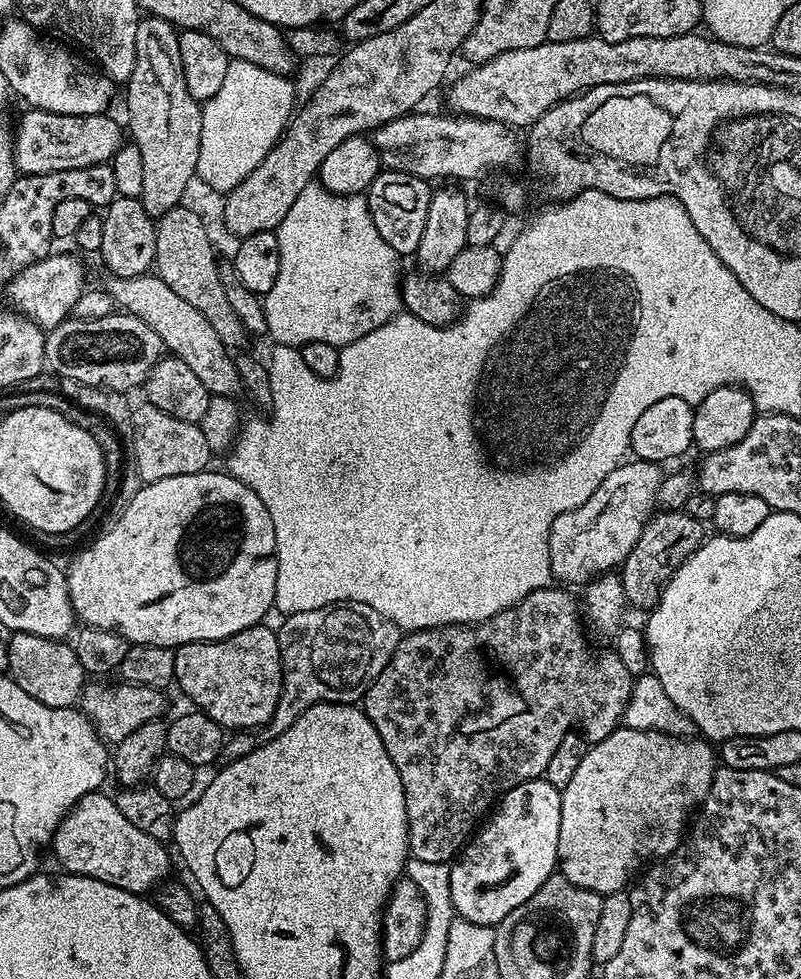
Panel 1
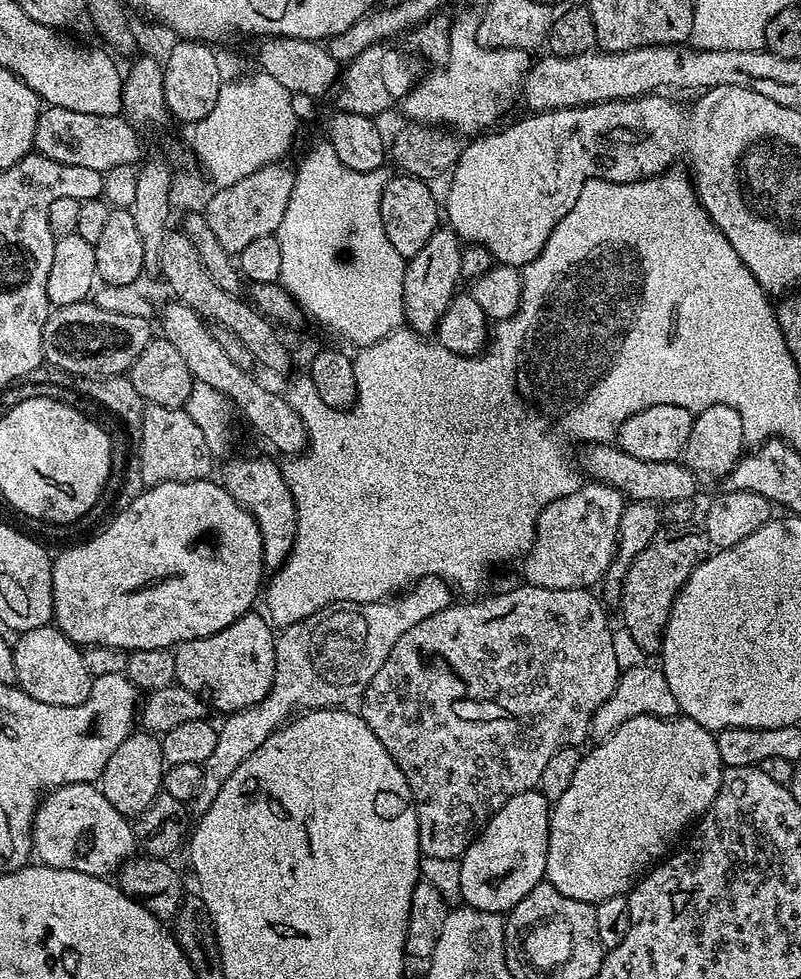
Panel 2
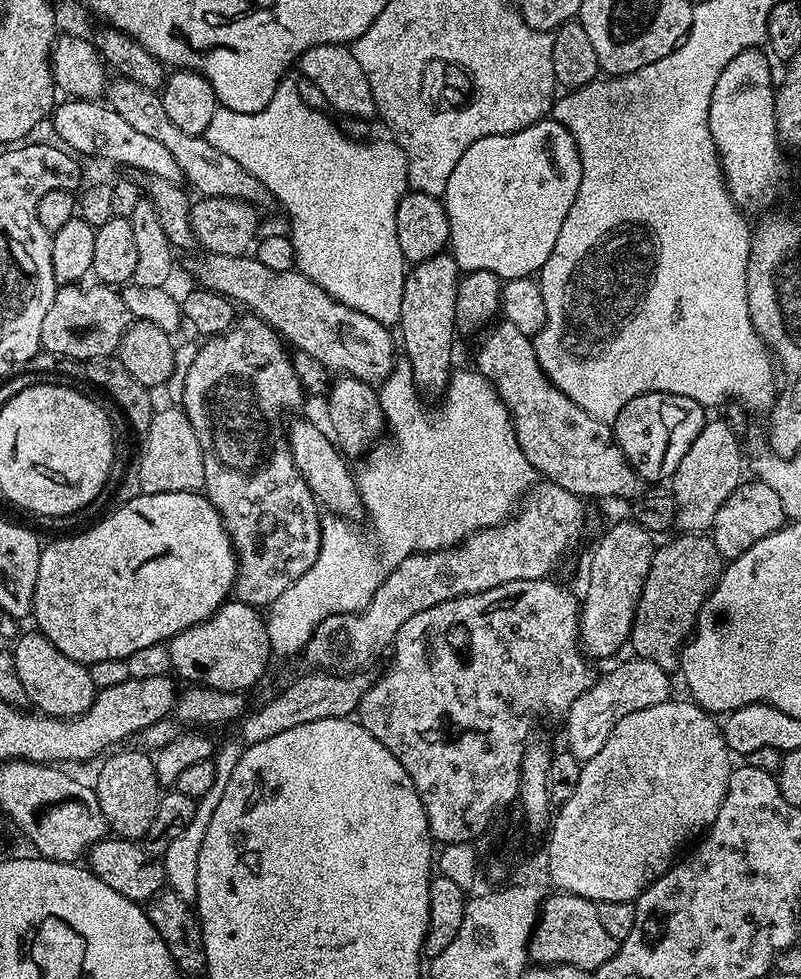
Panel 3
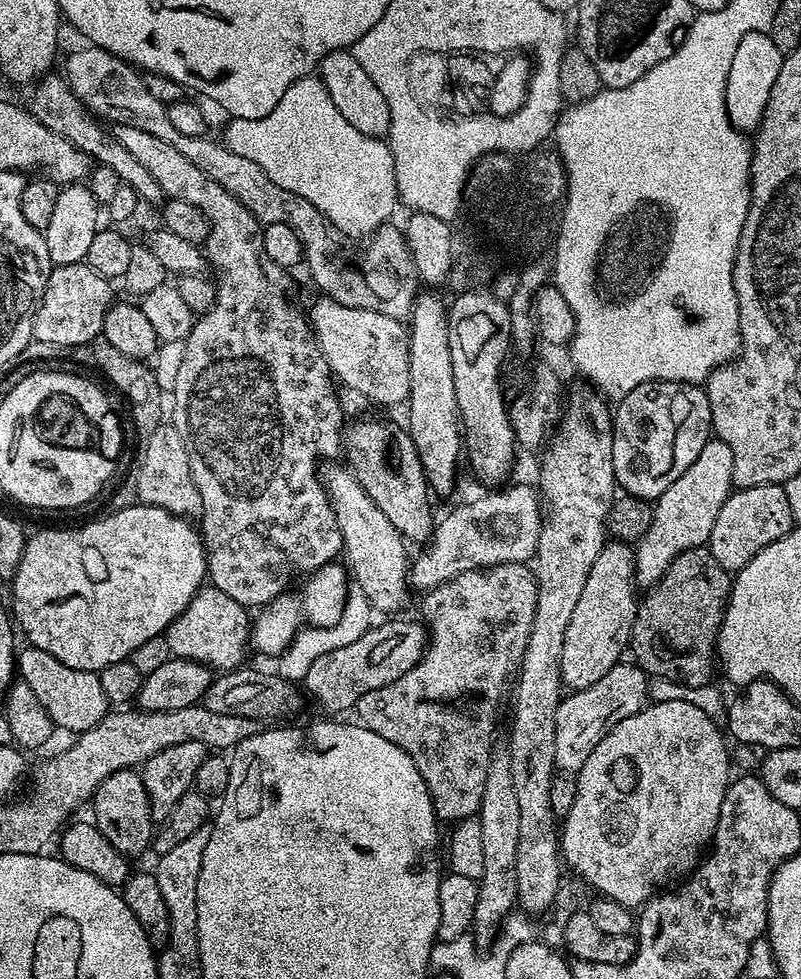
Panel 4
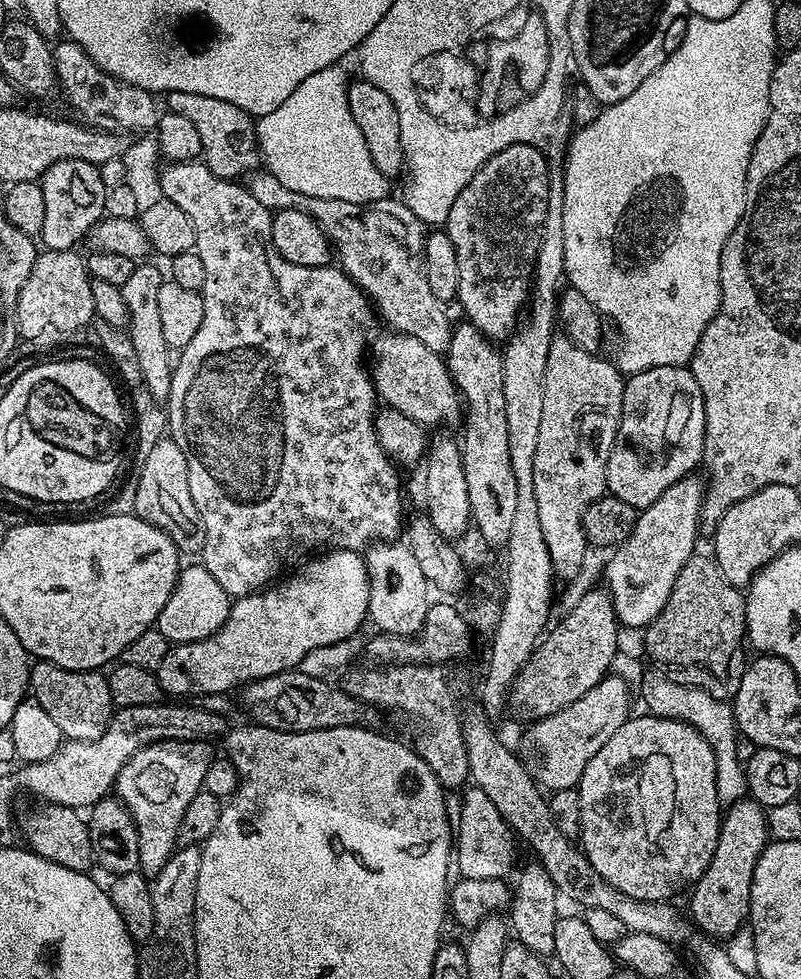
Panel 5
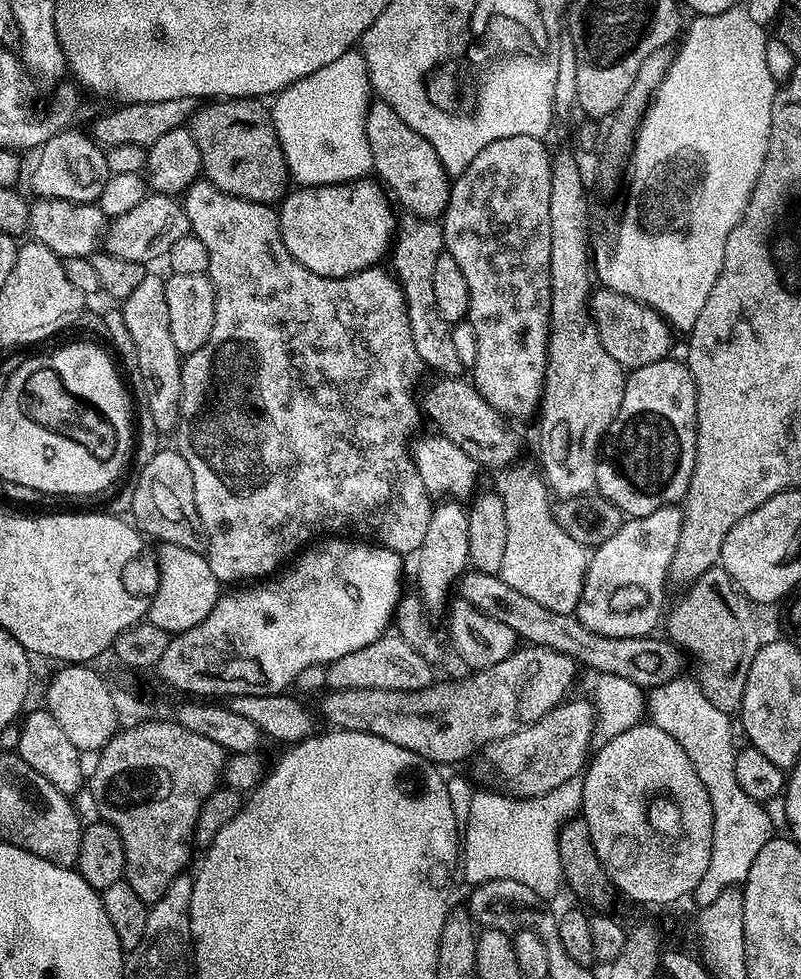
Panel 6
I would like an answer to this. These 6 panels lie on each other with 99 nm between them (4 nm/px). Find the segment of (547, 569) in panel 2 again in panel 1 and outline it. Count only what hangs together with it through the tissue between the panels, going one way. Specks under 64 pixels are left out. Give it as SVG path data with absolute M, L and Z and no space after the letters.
M629 459L610 470L610 474L602 478L602 486L598 486L598 490L578 506L578 510L566 510L566 514L558 514L558 518L554 518L548 539L550 566L553 577L561 585L584 586L589 580L623 565L653 515L662 479L660 468L659 463L651 460Z

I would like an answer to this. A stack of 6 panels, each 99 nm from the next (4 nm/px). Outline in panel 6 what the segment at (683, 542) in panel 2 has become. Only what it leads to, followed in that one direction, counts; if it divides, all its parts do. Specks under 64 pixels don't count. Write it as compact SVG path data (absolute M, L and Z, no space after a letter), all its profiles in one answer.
M719 566L703 572L698 579L691 581L684 590L684 597L673 608L671 605L667 609L667 639L677 646L688 644L688 648L686 647L687 655L691 659L692 656L696 659L697 673L695 675L698 677L702 693L710 698L710 702L714 702L719 710L726 713L739 713L742 694L746 690L746 674L750 674L750 662L754 662L754 654L758 654L762 643L760 624L756 621L757 609L752 601L736 587L736 583L732 581L730 574L726 574L726 570Z

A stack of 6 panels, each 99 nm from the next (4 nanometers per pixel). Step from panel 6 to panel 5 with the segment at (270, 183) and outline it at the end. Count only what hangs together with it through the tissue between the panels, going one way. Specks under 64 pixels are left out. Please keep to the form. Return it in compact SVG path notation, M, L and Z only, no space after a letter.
M170 92L167 93L166 100L167 111L182 114L182 118L190 118L190 122L198 129L198 138L202 138L202 162L210 171L218 174L218 178L239 181L261 167L256 120L246 110L230 102L210 98L210 94Z

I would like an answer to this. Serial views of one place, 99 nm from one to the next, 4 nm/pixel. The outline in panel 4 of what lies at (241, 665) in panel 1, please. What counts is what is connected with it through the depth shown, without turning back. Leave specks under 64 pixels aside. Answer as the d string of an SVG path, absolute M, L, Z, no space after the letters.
M201 586L190 606L170 622L163 638L175 659L193 660L213 670L239 668L245 663L244 655L250 652L250 612L222 590Z

